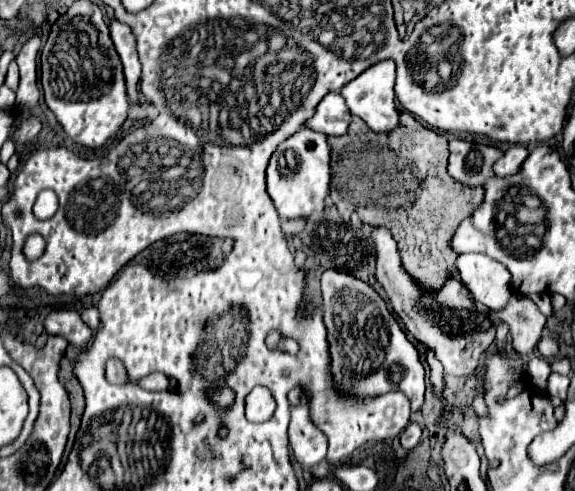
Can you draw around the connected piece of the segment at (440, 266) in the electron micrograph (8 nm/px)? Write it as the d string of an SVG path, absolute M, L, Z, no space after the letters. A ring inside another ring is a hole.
M401 113L401 127L391 133L373 133L359 117L353 117L345 135L329 137L331 199L341 217L351 219L355 211L361 223L387 227L399 245L403 269L407 269L423 289L439 289L439 285L453 275L457 253L449 241L459 223L481 203L481 197L473 197L473 189L459 185L447 173L447 143L447 137L421 125L411 113ZM405 169L415 169L419 182ZM416 189L415 201L399 207L407 201L408 190Z

